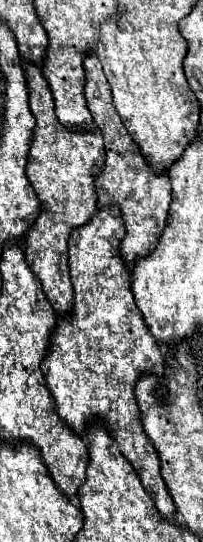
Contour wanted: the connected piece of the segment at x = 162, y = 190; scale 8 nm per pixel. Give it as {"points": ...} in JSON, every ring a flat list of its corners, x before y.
{"points":[[90,50,84,58,84,70,86,70,86,86,84,94,88,100,88,108,92,112,92,118,96,126,104,134,104,150,106,150,106,160,102,172,96,176,96,194,98,194,98,208,104,208,106,204,118,204,122,210,124,226,126,226,126,236,120,244,120,252,124,256,124,262,128,268,132,268,134,260,140,256,146,256,158,242,166,216,168,216,168,206,170,206,170,178,168,172,156,174,154,168,148,164,148,160,142,156,138,144,132,140,128,134,124,122,120,120,114,104,112,104,112,92,108,86,108,80,102,72,102,66]]}

